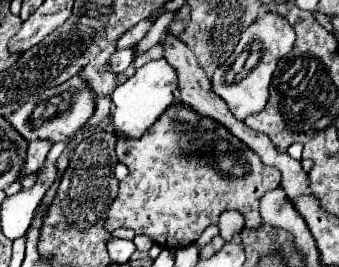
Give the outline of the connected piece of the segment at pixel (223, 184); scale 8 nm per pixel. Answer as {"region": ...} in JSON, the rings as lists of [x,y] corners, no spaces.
{"region":[[[173,104],[173,106],[147,130],[147,134],[143,134],[143,138],[131,140],[131,142],[127,142],[125,138],[119,140],[119,144],[117,144],[117,158],[119,158],[119,162],[123,162],[123,164],[129,168],[129,174],[119,182],[119,194],[117,194],[117,198],[113,200],[111,208],[109,208],[109,214],[107,214],[107,218],[105,218],[105,228],[107,228],[109,232],[113,232],[115,228],[121,228],[121,226],[131,228],[131,230],[135,230],[135,234],[145,234],[145,236],[149,236],[153,242],[157,242],[159,246],[169,248],[169,250],[179,250],[179,248],[185,248],[185,246],[193,244],[193,242],[203,234],[203,230],[205,230],[207,226],[219,222],[219,216],[221,216],[221,212],[225,212],[225,210],[239,210],[239,212],[243,214],[243,218],[245,218],[245,228],[259,228],[259,226],[263,224],[263,220],[261,220],[261,216],[259,216],[259,200],[261,200],[261,196],[263,196],[267,190],[275,190],[275,188],[281,184],[281,174],[279,174],[279,170],[265,166],[265,164],[259,160],[259,156],[257,156],[251,148],[247,148],[243,142],[239,142],[239,138],[235,138],[231,132],[227,132],[221,124],[217,124],[215,120],[209,120],[209,118],[203,118],[203,116],[191,112],[191,108],[187,108],[187,106],[183,106],[183,104],[177,104],[177,106]]]}

